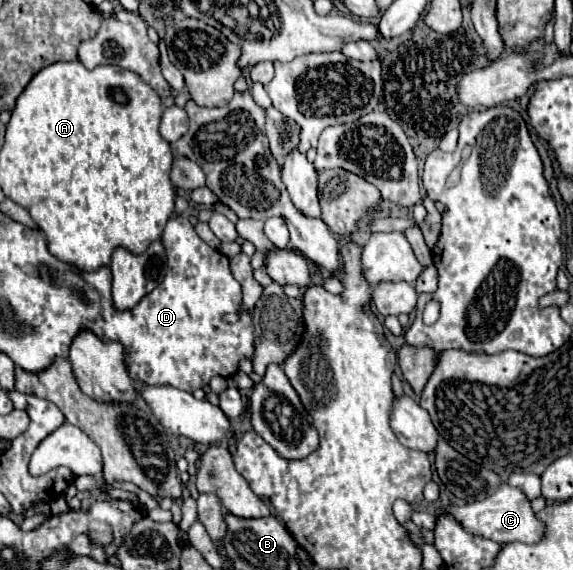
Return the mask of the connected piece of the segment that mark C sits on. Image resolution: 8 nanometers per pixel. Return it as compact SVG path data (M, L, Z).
M503 483L503 487L499 491L495 491L495 495L489 495L487 499L483 499L479 503L449 505L447 511L451 511L455 515L455 519L459 519L459 523L463 523L463 527L467 531L493 539L497 543L513 543L513 541L539 543L545 535L545 523L537 519L533 507L531 507L531 501L523 495L523 491L519 491L517 487L511 487L507 483Z

